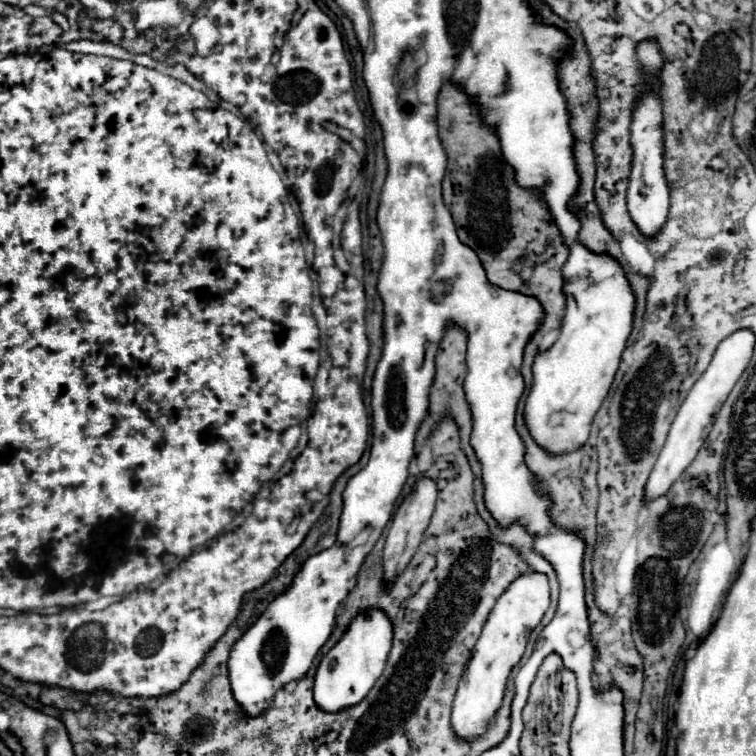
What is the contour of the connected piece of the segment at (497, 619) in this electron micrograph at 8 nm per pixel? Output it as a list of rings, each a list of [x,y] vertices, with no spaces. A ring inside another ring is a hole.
[[[527,571],[519,575],[497,599],[495,607],[491,609],[483,625],[481,637],[473,647],[473,657],[465,669],[465,675],[459,681],[459,689],[453,701],[451,725],[459,737],[473,739],[485,731],[487,723],[501,707],[511,669],[521,661],[527,639],[531,631],[541,623],[547,609],[549,609],[549,581],[545,573]]]

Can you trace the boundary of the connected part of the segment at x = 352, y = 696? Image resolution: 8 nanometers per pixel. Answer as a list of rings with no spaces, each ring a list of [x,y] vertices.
[[[367,609],[359,613],[339,643],[321,659],[321,667],[315,673],[315,703],[323,711],[341,711],[359,703],[375,685],[379,675],[383,673],[385,661],[389,657],[393,643],[393,623],[381,609]]]

